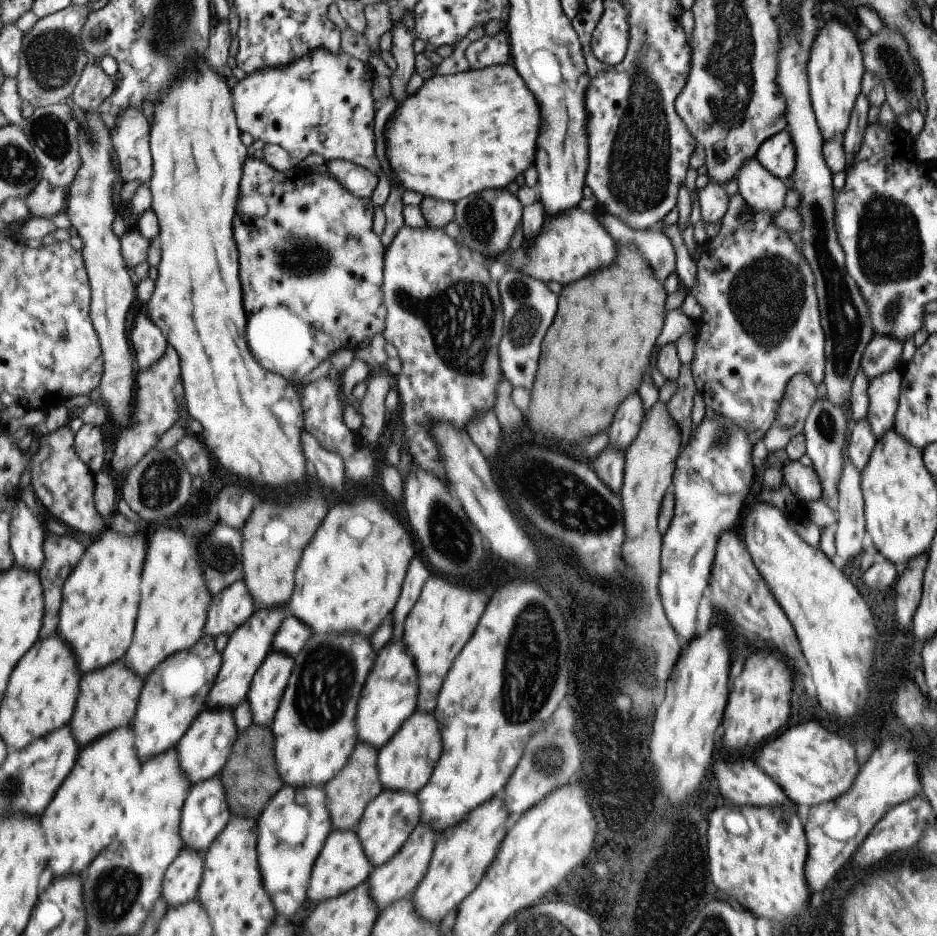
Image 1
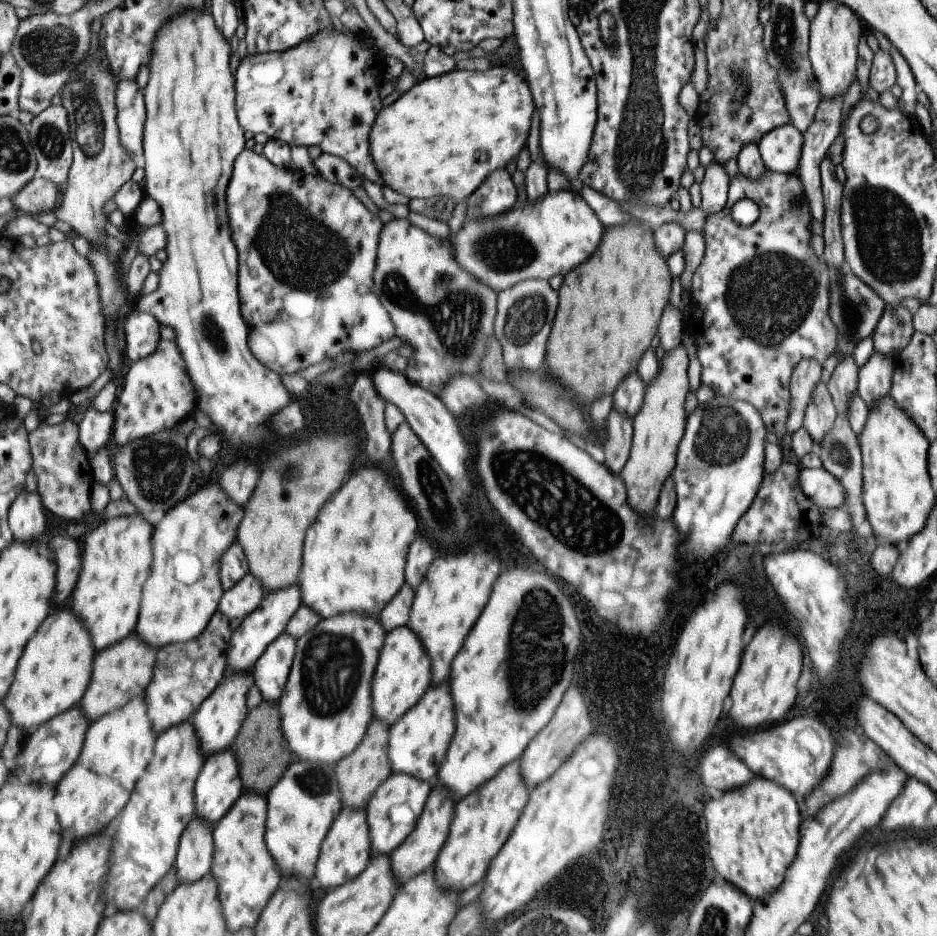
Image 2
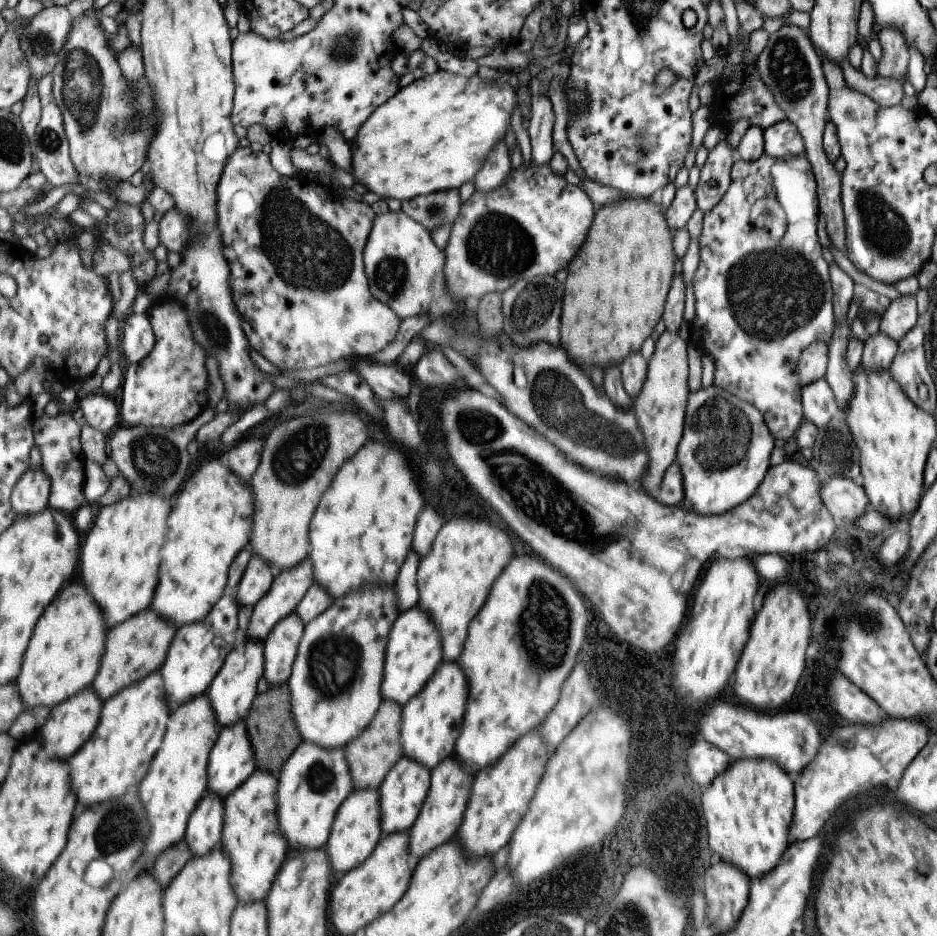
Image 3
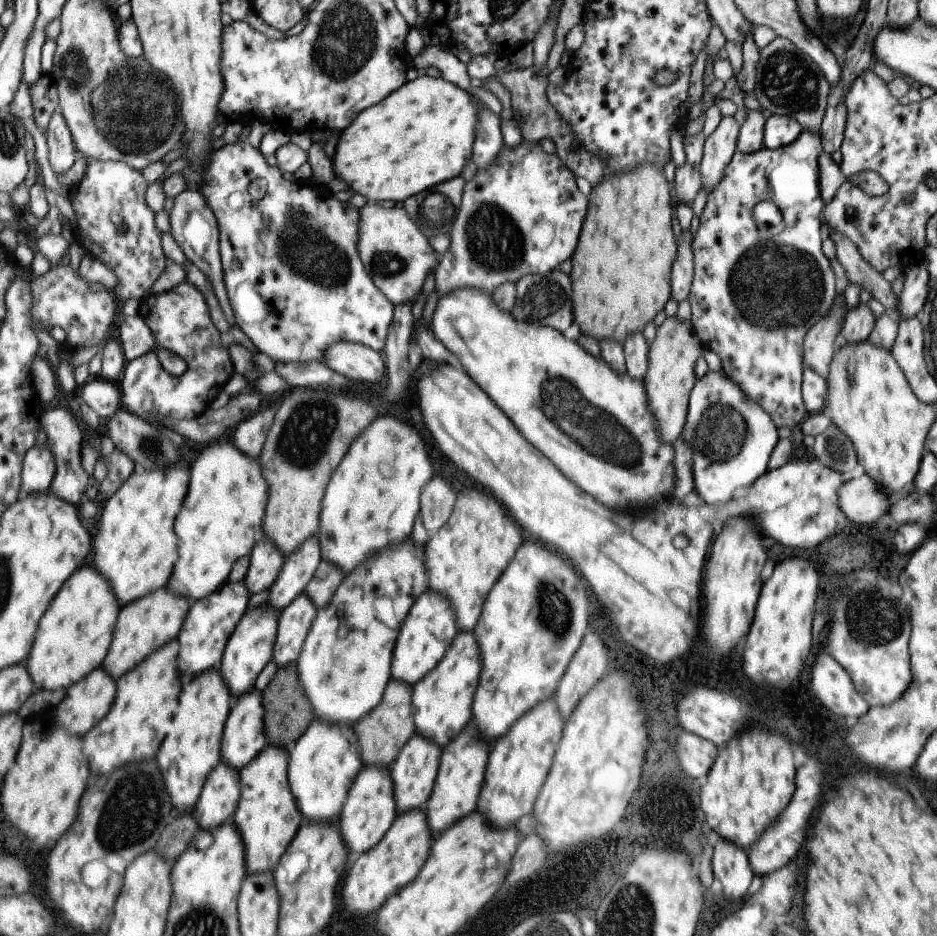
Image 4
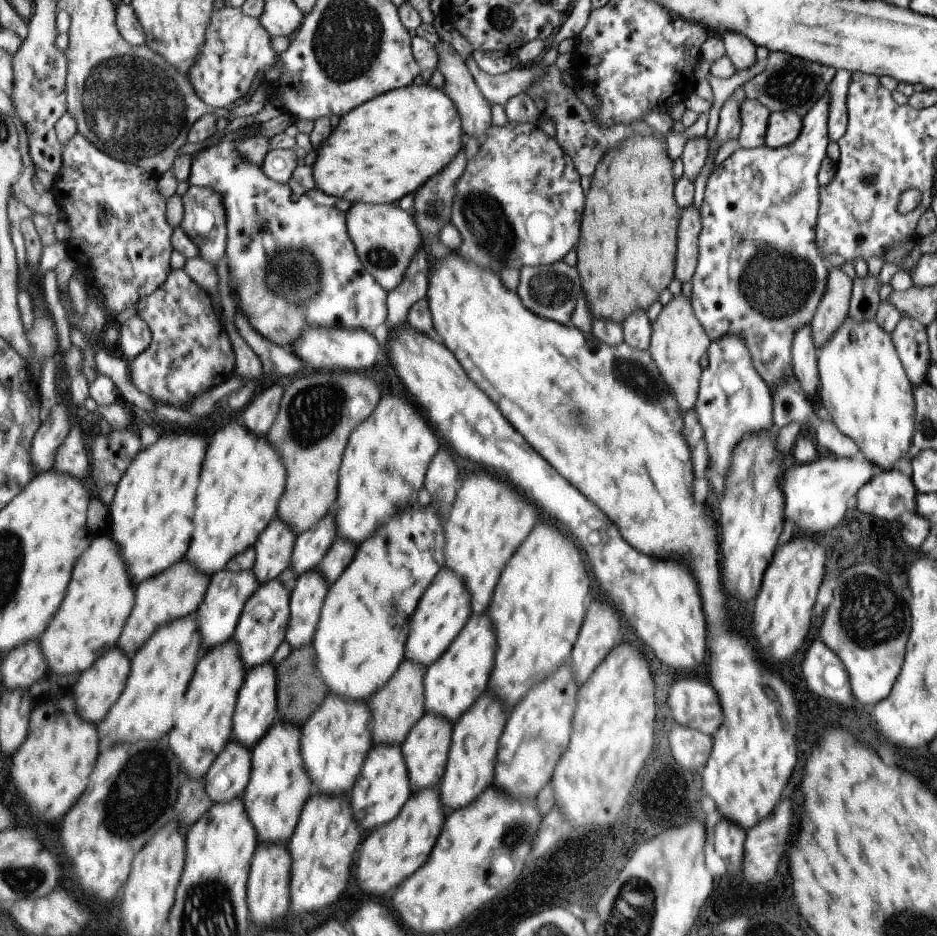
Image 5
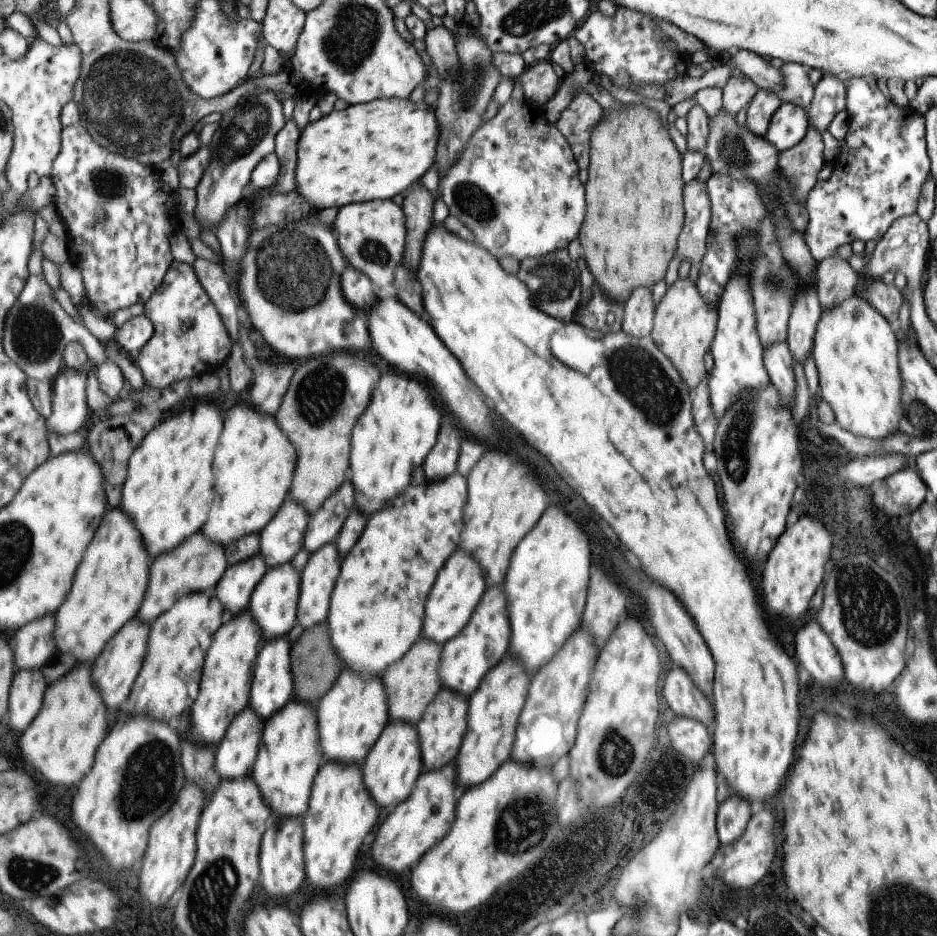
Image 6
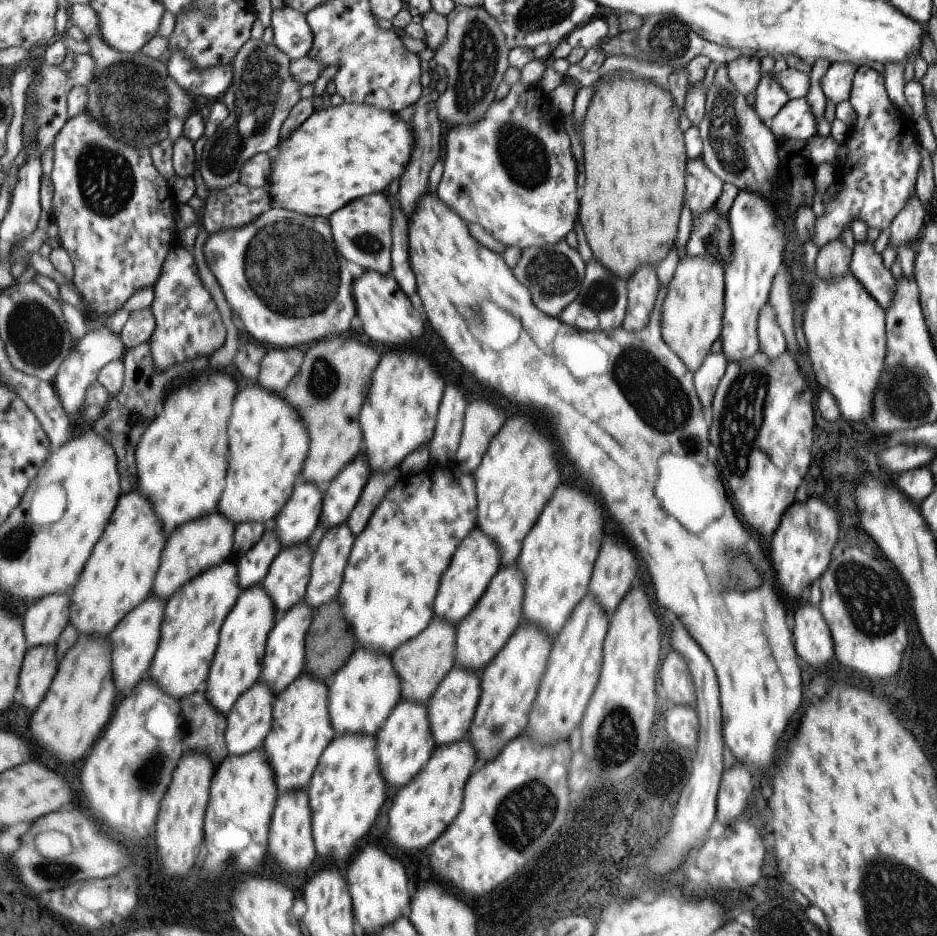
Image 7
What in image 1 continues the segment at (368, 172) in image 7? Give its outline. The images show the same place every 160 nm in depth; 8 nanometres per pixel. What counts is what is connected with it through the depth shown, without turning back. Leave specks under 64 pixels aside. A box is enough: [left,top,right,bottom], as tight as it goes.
[383,62,541,203]

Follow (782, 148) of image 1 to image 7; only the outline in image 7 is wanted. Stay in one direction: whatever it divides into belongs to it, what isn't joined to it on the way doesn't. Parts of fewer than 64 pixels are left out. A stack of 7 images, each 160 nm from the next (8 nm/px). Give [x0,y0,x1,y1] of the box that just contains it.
[769,97,816,141]

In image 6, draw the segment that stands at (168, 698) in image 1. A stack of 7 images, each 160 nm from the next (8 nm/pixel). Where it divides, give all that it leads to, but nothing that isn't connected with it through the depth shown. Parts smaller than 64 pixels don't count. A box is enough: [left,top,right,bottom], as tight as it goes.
[217,553,267,619]

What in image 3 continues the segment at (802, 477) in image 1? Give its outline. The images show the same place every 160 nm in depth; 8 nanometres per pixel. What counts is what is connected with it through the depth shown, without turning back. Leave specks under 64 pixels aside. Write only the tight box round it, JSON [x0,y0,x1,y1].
[820,474,868,520]

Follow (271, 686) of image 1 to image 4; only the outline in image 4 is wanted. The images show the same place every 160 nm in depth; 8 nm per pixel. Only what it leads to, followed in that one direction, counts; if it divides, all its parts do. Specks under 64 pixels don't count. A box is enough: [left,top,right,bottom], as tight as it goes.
[273,592,318,667]

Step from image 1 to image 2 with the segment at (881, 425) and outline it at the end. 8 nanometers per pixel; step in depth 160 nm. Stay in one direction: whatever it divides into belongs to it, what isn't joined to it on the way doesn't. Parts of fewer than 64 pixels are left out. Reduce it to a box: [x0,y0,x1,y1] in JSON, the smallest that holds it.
[856,351,893,408]

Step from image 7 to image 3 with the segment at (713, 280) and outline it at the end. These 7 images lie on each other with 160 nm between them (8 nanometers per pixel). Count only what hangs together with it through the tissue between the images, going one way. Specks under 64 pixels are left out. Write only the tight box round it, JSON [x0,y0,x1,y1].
[632,331,687,492]

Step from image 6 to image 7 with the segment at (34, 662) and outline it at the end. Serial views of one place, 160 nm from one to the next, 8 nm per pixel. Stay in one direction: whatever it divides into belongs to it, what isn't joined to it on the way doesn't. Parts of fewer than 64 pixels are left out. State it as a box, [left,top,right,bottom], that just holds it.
[23,594,71,648]

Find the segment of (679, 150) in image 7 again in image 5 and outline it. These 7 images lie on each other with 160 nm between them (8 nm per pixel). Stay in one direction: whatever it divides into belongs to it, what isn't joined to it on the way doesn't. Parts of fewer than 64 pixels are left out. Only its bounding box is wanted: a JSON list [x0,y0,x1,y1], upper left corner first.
[577,133,680,323]

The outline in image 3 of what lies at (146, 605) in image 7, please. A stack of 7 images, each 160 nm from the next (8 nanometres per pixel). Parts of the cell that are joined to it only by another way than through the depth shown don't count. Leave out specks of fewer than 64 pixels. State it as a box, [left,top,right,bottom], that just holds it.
[40,688,103,756]

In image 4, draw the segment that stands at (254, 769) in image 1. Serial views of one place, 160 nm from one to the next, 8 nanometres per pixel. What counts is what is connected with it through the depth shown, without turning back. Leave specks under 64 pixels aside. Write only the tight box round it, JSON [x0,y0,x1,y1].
[263,662,316,747]

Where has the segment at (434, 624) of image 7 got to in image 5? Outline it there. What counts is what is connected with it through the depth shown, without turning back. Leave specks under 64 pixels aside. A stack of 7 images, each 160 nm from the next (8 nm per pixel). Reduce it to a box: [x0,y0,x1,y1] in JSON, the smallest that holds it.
[368,659,427,745]

